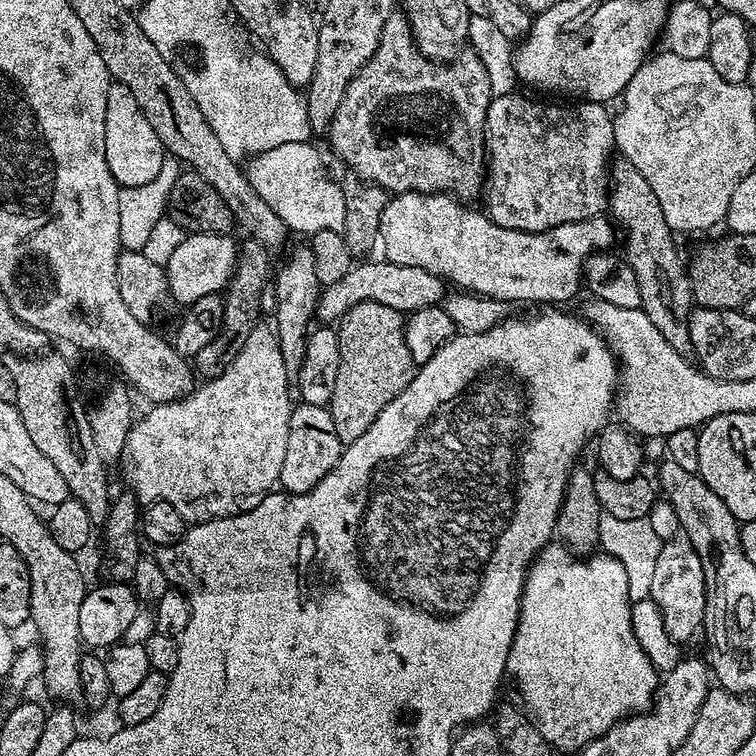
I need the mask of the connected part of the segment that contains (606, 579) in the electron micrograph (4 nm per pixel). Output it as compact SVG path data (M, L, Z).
M549 542L528 568L528 577L524 580L524 589L520 599L520 617L514 634L514 642L510 646L508 655L507 675L512 676L516 683L516 692L520 695L519 703L522 705L528 717L536 723L536 729L546 738L546 742L556 749L557 753L579 753L592 740L606 734L619 720L626 720L629 716L643 714L651 709L655 698L656 689L660 687L661 677L650 658L642 650L638 638L634 638L632 629L632 605L628 598L628 583L626 582L626 570L622 570L622 562L618 562L613 556L592 554L587 558L581 558L563 542Z

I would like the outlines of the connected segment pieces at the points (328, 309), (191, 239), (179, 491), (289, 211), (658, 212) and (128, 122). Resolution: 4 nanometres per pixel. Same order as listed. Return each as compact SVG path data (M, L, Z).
M377 258L373 264L364 263L368 262L357 263L344 277L339 278L338 282L321 291L316 307L317 321L339 321L341 316L358 306L358 302L382 302L382 306L390 306L390 310L411 314L423 308L437 307L445 299L445 281L430 270L422 270L422 266L390 264L383 258Z
M194 232L185 235L174 254L170 254L166 265L171 299L176 299L180 306L187 306L203 296L223 293L236 270L238 259L238 244L232 238L223 232Z
M264 322L257 323L256 328L250 330L250 338L246 338L242 350L237 352L236 357L232 359L231 370L221 371L209 380L212 380L209 384L204 384L201 388L199 385L182 400L149 407L147 409L149 412L141 420L139 417L133 423L130 434L126 438L126 446L122 457L124 476L128 479L129 486L132 487L133 493L131 492L131 495L145 505L154 502L170 502L170 506L174 506L174 510L178 510L178 514L182 514L185 522L217 520L223 516L236 516L240 512L254 510L254 506L258 506L258 502L262 502L262 498L266 498L268 493L279 485L282 462L286 462L286 438L290 434L290 414L294 407L294 396L292 400L291 394L288 393L290 377L286 370L286 362L282 362L282 346L280 345L280 339L276 337L275 327L268 325L267 328Z
M286 142L286 146L274 146L274 150L255 153L247 164L250 186L258 190L262 202L266 202L293 233L313 234L322 230L343 233L346 226L344 189L337 181L336 184L332 181L312 142Z
M616 158L611 161L608 208L611 219L622 232L624 227L622 256L634 270L634 278L638 278L640 307L644 309L646 318L654 322L662 338L666 338L674 350L691 353L688 319L694 307L694 285L686 271L685 261L680 261L680 252L672 241L674 233L666 222L666 214L662 214L662 206L658 206L658 198L654 198L654 190L650 190L646 178L634 170L629 160Z
M111 83L106 106L106 160L117 184L121 187L134 187L150 182L160 171L165 155L161 140L154 133L150 122L146 121L134 94L121 83Z

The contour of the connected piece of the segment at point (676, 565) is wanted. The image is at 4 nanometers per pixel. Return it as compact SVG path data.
M679 534L661 543L650 599L660 608L673 640L685 642L701 631L706 610L706 578L702 574L702 558L690 546L688 536Z

